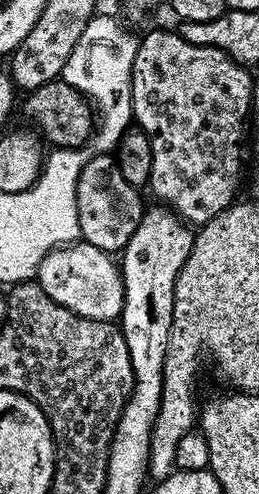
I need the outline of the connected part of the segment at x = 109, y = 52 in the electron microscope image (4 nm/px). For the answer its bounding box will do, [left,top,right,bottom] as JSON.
[61,16,138,152]

